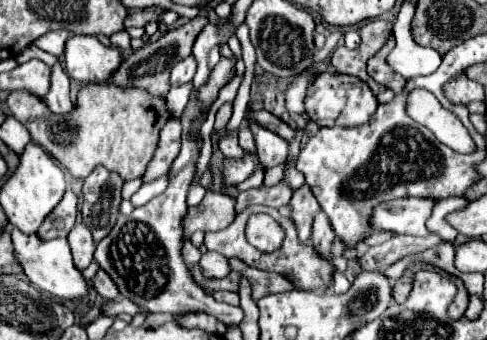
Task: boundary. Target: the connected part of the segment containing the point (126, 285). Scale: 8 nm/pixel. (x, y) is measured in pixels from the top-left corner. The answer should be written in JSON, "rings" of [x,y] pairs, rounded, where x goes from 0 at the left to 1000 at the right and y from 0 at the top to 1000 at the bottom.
{"rings":[[[470,47],[470,53],[462,53],[458,76],[425,71],[413,88],[413,100],[405,106],[400,135],[396,135],[396,171],[405,176],[405,212],[392,235],[396,271],[392,271],[388,306],[372,341],[372,365],[376,365],[372,447],[359,465],[351,506],[343,512],[347,547],[335,571],[306,588],[298,606],[277,612],[269,635],[248,629],[236,671],[224,682],[224,694],[216,694],[199,718],[199,735],[195,735],[195,765],[236,824],[236,835],[244,841],[244,859],[306,918],[347,918],[347,924],[421,918],[421,924],[441,929],[458,953],[491,953],[499,941],[495,900],[470,900],[470,894],[446,888],[433,865],[417,859],[392,824],[388,794],[384,794],[376,753],[372,753],[372,724],[376,724],[372,647],[376,647],[376,629],[384,624],[384,559],[388,559],[388,541],[400,518],[405,471],[409,471],[413,429],[417,429],[417,406],[413,406],[409,382],[400,394],[400,412],[388,412],[388,406],[392,406],[400,359],[433,324],[433,312],[421,318],[409,300],[409,259],[425,241],[441,188],[450,188],[454,129],[462,129],[478,100],[483,100],[483,88],[474,82],[474,47]]]}

